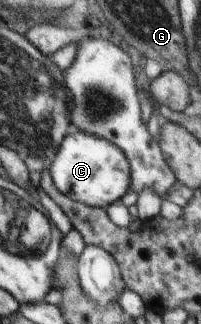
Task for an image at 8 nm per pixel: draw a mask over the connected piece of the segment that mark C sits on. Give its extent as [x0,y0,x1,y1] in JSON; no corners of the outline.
[48,132,131,209]

